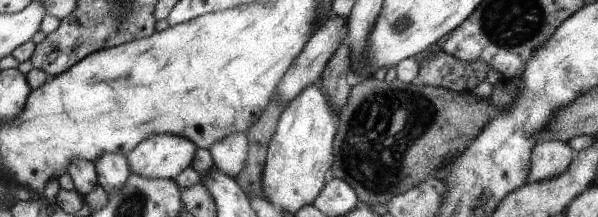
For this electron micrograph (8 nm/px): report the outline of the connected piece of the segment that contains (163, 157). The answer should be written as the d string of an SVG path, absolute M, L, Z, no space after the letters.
M159 134L147 138L130 152L128 164L132 173L154 179L174 179L185 168L192 166L198 146L187 138L173 134Z

